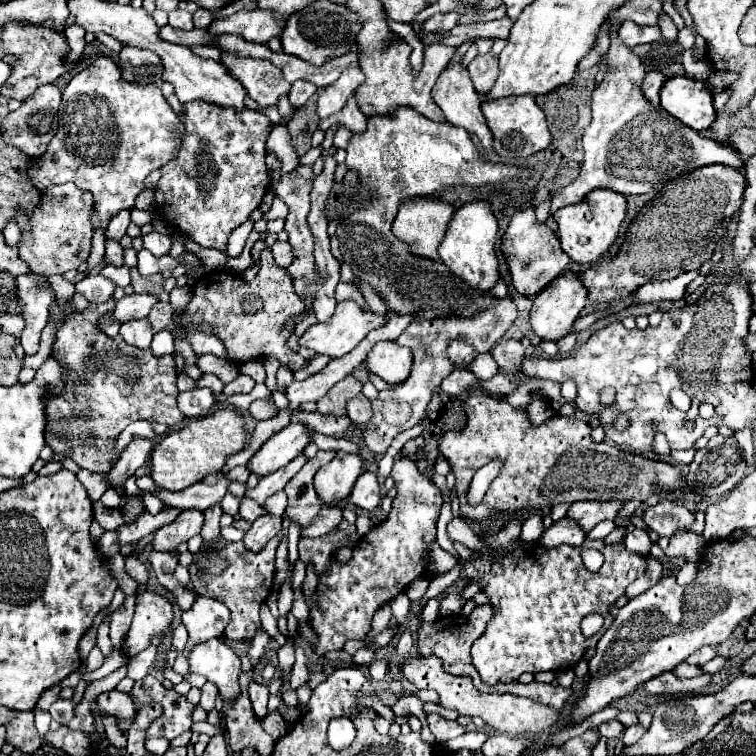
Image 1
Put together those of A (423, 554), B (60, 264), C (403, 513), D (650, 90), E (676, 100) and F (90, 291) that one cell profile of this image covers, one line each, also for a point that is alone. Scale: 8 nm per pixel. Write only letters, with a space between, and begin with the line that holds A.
A C
B
D
E
F

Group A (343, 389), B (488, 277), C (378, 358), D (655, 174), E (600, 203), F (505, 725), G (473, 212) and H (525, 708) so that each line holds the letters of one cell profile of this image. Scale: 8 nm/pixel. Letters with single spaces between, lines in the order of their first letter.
A
B G
C
D
E
F H

